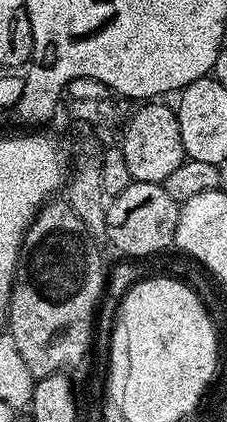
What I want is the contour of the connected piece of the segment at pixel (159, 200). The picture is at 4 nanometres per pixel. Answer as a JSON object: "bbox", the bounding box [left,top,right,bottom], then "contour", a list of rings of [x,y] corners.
{"bbox":[105,180,180,260],"contour":[[[131,180],[124,192],[113,195],[106,207],[105,237],[130,260],[146,260],[160,255],[174,246],[174,233],[178,223],[180,203],[168,196],[160,182],[136,182]]]}

